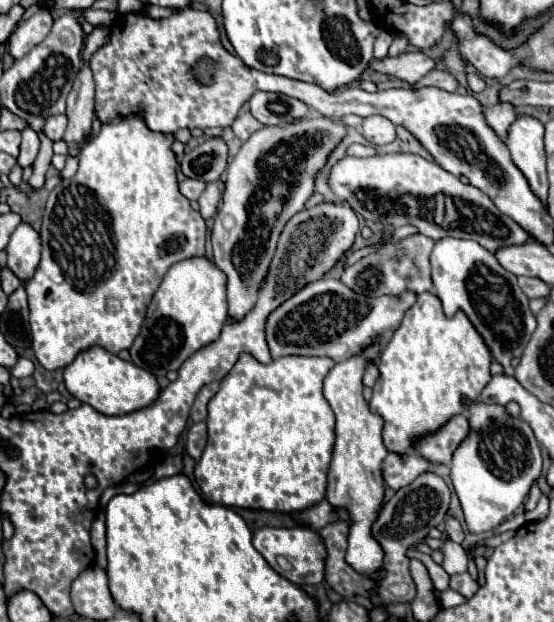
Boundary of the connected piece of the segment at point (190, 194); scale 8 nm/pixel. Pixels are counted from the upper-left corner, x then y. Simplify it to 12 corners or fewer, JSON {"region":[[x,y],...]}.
{"region":[[185,178],[179,182],[179,190],[185,198],[197,200],[205,182]]}

